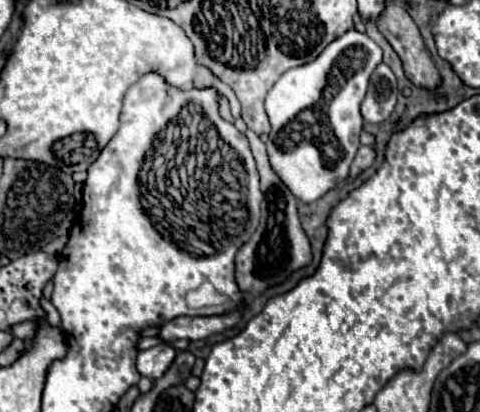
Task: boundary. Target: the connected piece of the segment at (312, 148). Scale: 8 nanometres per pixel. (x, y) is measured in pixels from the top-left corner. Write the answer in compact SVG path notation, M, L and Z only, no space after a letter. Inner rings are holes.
M348 29L334 39L310 63L288 69L266 95L266 113L272 133L266 143L272 169L292 189L300 203L320 199L344 179L360 147L360 103L366 95L372 71L382 63L382 49L358 29ZM326 155L340 155L334 165Z

